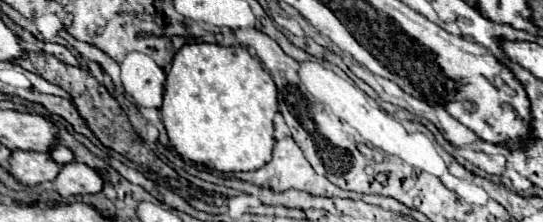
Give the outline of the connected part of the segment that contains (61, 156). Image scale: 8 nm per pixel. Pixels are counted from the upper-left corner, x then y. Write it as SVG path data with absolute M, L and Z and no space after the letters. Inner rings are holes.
M56 143L56 145L54 145L54 149L50 151L50 157L52 157L52 159L58 163L58 165L66 165L66 163L74 161L72 151L70 151L68 147L64 147L62 143Z

